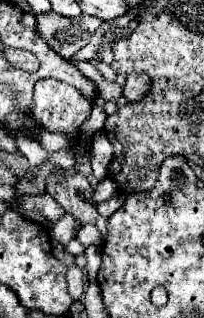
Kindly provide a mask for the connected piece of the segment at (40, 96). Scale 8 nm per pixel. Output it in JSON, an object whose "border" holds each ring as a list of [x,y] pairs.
{"border":[[[43,78],[35,84],[35,94],[33,94],[33,106],[31,106],[31,118],[43,126],[47,132],[57,132],[65,134],[69,140],[79,138],[81,140],[81,126],[83,120],[89,116],[93,108],[91,96],[85,96],[71,84],[63,84],[55,78]]]}

